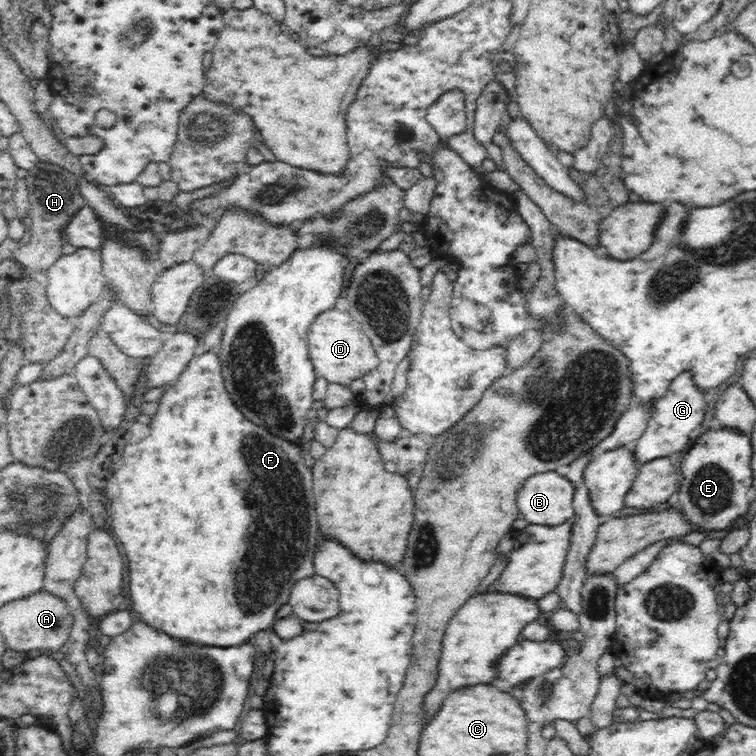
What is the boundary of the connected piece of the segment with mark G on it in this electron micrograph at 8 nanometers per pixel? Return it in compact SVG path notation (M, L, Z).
M686 370L679 374L670 383L664 396L654 405L646 431L631 445L638 464L643 465L655 458L667 457L688 448L690 433L704 422L706 408L708 406L704 402L704 390L700 390L694 384L692 373Z

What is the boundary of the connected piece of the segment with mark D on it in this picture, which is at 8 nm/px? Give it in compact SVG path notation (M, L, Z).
M335 307L322 312L312 322L307 341L310 361L314 365L316 376L326 379L329 383L350 385L352 380L361 378L363 374L372 371L380 364L370 337L362 326L349 312L341 312Z

